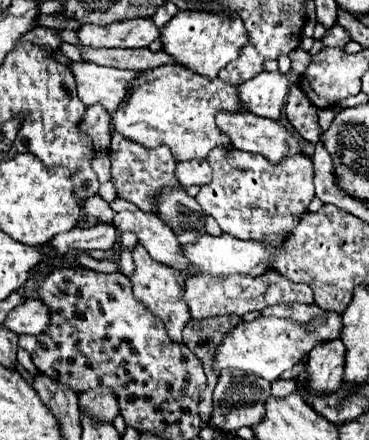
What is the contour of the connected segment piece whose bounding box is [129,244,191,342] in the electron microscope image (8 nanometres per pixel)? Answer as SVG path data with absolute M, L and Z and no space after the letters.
M135 244L133 248L133 260L135 260L135 270L129 276L131 284L133 284L133 292L135 296L147 304L147 308L151 308L151 312L155 312L155 316L159 316L167 328L167 334L171 336L171 340L181 342L181 332L185 328L185 324L191 320L191 314L187 310L187 304L183 300L183 292L185 292L185 276L169 266L163 266L159 262L155 262L149 252L141 246Z

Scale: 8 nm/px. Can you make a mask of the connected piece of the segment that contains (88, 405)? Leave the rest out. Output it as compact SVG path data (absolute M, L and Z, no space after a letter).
M107 386L83 392L79 396L79 406L83 412L91 412L91 416L95 416L97 420L111 422L119 414L117 396Z

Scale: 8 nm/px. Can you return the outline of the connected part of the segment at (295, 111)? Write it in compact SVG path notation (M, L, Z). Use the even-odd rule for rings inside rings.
M291 86L287 104L285 104L285 114L297 134L305 138L311 144L317 144L321 138L321 126L317 122L317 108L307 100L307 96L301 92L301 88Z

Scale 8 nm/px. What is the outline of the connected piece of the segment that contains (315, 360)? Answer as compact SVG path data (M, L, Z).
M331 340L327 344L321 344L319 348L311 350L311 356L305 364L305 370L309 372L309 388L315 394L327 394L335 392L339 384L343 382L345 372L345 346L343 342Z

